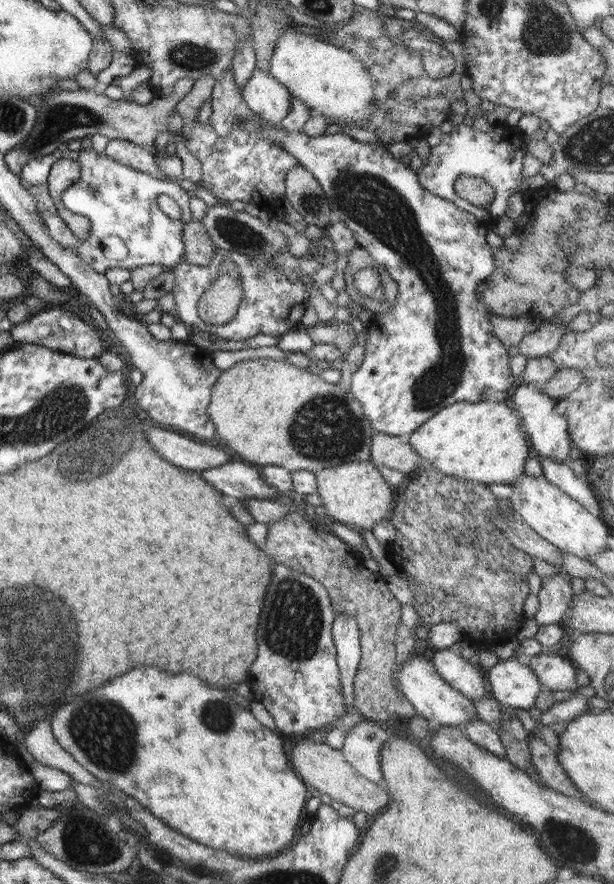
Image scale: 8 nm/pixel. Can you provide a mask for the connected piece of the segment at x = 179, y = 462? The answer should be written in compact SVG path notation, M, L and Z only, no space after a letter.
M148 428L148 442L170 464L190 471L203 471L230 464L230 456L218 448L190 440L186 435L176 434L162 428Z

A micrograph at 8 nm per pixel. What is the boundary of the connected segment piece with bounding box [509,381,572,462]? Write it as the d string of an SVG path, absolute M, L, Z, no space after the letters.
M518 381L517 390L509 399L509 402L516 407L521 416L521 424L529 444L536 456L548 457L554 462L566 462L570 458L570 435L568 432L568 419L566 415L556 411L557 400L552 400L543 392L539 392L532 385Z

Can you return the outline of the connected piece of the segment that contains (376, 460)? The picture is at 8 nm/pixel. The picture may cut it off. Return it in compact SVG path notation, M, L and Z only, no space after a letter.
M380 432L373 434L370 452L371 458L369 461L374 465L393 468L394 470L398 470L398 472L403 472L408 475L425 465L423 459L414 450L414 447L410 443L402 441L402 438L398 436L387 435Z

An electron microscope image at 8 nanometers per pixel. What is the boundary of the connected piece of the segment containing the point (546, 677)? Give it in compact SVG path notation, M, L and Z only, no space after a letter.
M542 651L532 656L528 666L539 678L542 686L550 690L578 690L575 664L556 653Z

